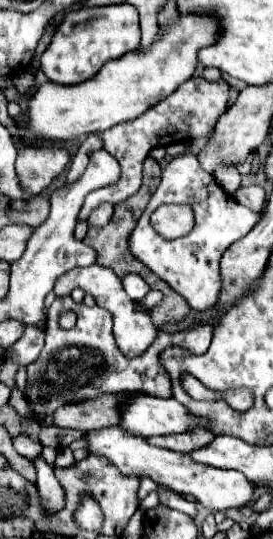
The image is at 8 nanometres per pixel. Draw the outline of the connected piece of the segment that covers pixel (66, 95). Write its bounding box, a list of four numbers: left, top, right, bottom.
[25,16,217,140]

